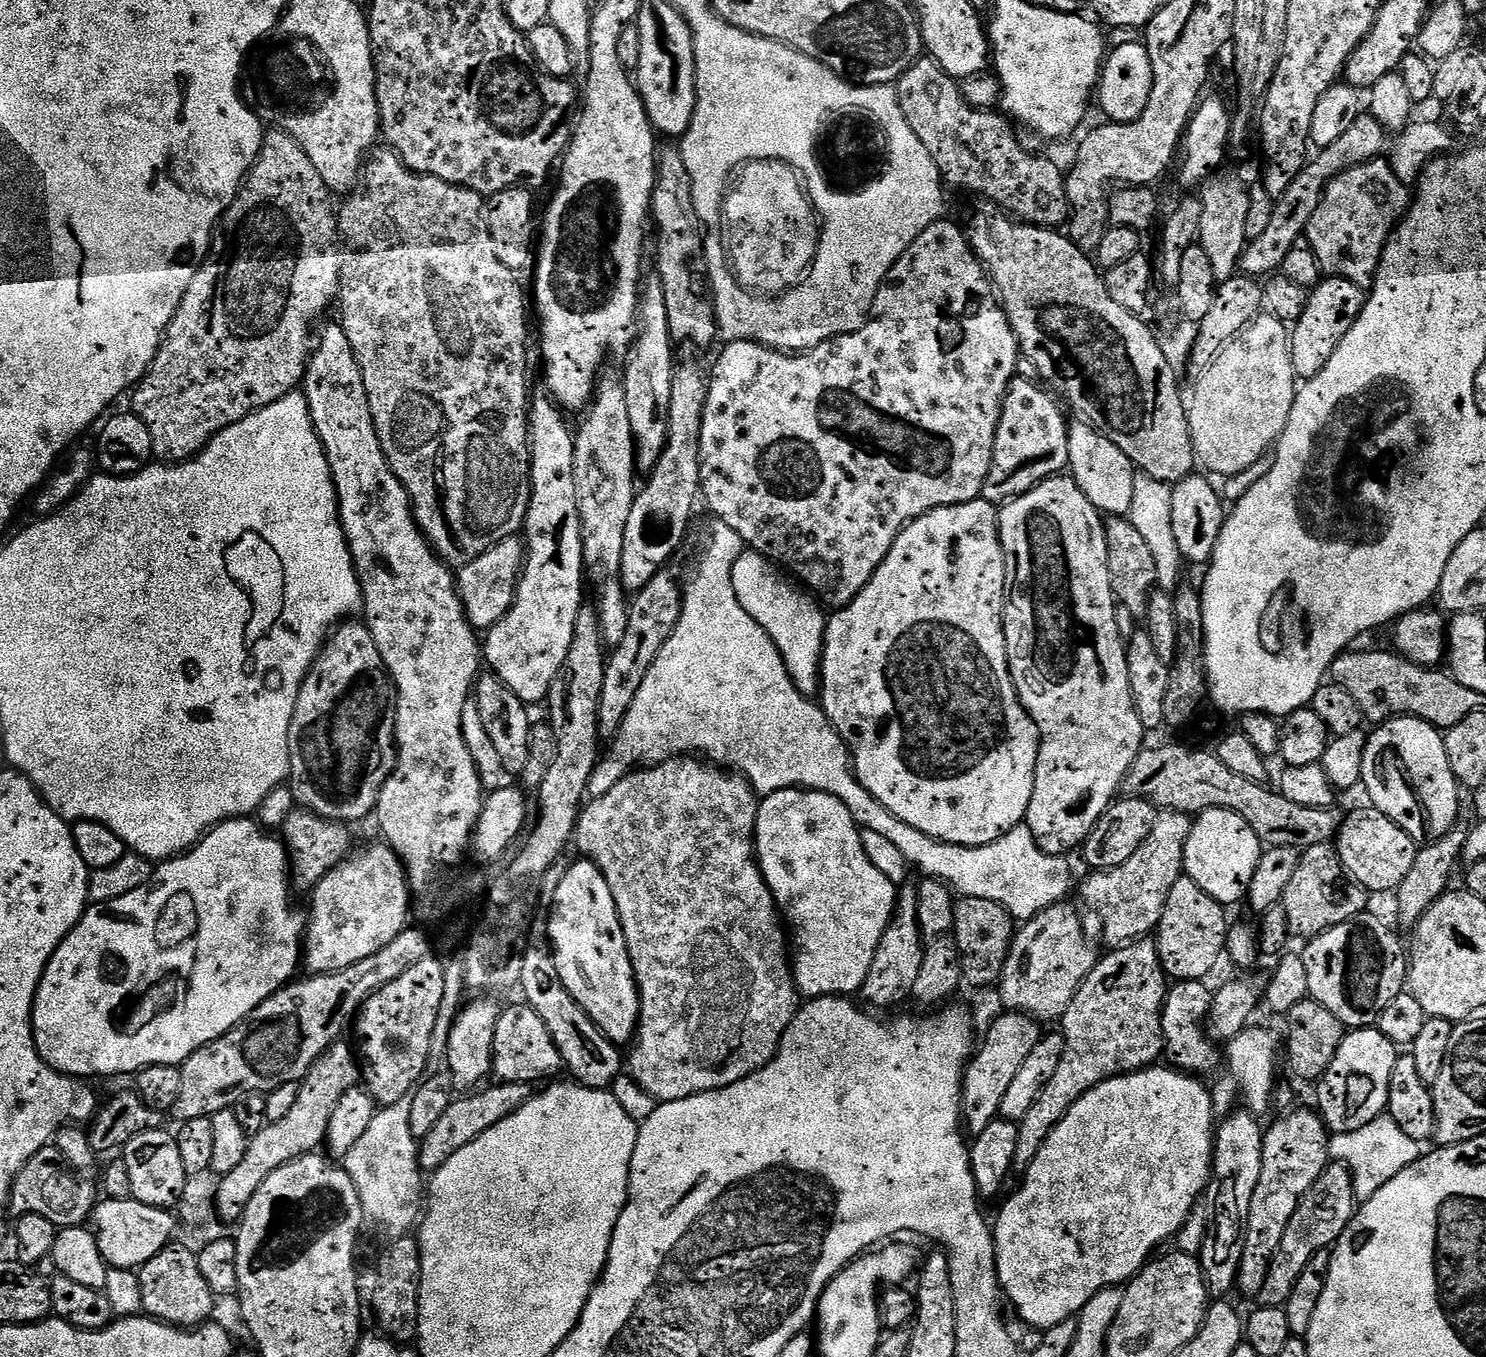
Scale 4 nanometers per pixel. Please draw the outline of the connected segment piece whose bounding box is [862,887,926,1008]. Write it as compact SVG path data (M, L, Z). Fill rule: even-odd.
M901 887L896 897L892 923L888 925L886 934L882 934L882 942L878 942L878 950L874 950L874 962L870 962L870 974L866 974L862 989L865 1000L863 1003L873 1004L876 1008L892 1008L904 999L907 1001L914 990L914 982L918 982L918 974L922 971L925 947L926 941L918 926L917 889Z

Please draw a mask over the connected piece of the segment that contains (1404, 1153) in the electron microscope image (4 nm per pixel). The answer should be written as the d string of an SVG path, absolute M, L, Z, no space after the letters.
M1387 1114L1374 1118L1362 1126L1362 1130L1337 1132L1328 1141L1328 1154L1335 1163L1340 1164L1352 1175L1354 1197L1363 1202L1374 1198L1390 1178L1398 1178L1402 1170L1409 1168L1422 1155L1422 1145L1407 1137L1406 1133L1398 1127L1398 1122Z

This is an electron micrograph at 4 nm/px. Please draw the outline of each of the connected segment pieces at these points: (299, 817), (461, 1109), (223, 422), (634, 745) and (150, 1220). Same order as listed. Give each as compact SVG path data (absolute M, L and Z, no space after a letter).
M294 810L286 818L282 829L284 849L288 851L290 884L297 893L311 893L330 870L334 870L343 860L348 859L352 848L353 829L347 824L337 824L335 820L323 820L318 814Z
M494 1084L491 1087L461 1095L464 1096L461 1100L460 1097L453 1099L452 1104L446 1106L446 1114L442 1114L438 1126L434 1126L434 1130L430 1130L430 1134L426 1134L419 1145L419 1164L425 1173L435 1174L447 1160L458 1154L458 1150L462 1150L462 1146L470 1146L474 1138L486 1134L486 1130L504 1121L532 1096L531 1087L526 1084Z
M283 130L269 131L264 137L260 159L248 173L248 179L245 180L244 187L240 189L234 211L231 213L231 216L233 215L232 225L229 226L228 233L224 237L222 237L223 235L219 237L220 253L217 254L216 260L214 256L200 265L194 282L190 284L190 290L184 295L167 332L164 333L163 340L160 341L160 349L150 370L144 375L135 391L131 393L131 396L133 395L131 411L144 423L146 430L150 430L152 455L157 461L166 464L183 464L185 460L190 460L193 456L203 452L209 440L217 436L223 428L237 424L239 420L245 420L253 412L261 412L266 406L278 402L301 387L304 372L308 369L310 349L314 344L312 327L315 326L316 319L331 304L333 307L337 303L340 295L342 241L338 227L338 212L335 207L332 209L331 199L333 200L333 197L328 191L326 182L322 182L322 174L318 174L314 162L310 162L310 158L306 158L306 150L302 150L302 146L298 146L298 142L294 142L294 138Z
M719 522L713 525L712 533L700 552L696 573L689 578L688 584L686 580L683 585L684 605L678 626L666 646L662 646L658 658L654 658L654 666L650 666L650 674L646 674L642 681L638 698L634 698L634 706L630 706L630 714L626 714L626 722L616 739L611 741L609 748L612 749L609 752L607 749L597 764L588 783L588 796L599 798L610 794L610 790L637 766L655 766L669 758L695 754L713 765L743 776L760 798L787 788L807 788L809 792L825 792L838 798L838 802L850 810L865 833L873 832L881 836L894 851L901 852L921 872L921 877L941 880L961 897L973 896L998 902L1017 921L1033 920L1042 910L1061 903L1072 888L1072 868L1065 857L1043 852L1034 834L1030 834L1027 823L1020 824L986 846L971 848L943 844L922 834L922 830L914 830L914 826L906 826L902 818L894 818L894 814L890 814L890 810L886 810L886 806L882 806L882 802L875 800L870 790L858 782L848 747L836 733L836 727L828 721L823 707L796 689L778 646L774 646L770 634L766 634L766 630L758 626L746 610L742 610L738 594L734 594L732 567L746 551L744 540L738 538L730 526Z
M103 1199L92 1215L96 1241L102 1256L110 1268L135 1271L154 1258L162 1249L169 1247L176 1228L174 1215L169 1209L146 1206L137 1200Z

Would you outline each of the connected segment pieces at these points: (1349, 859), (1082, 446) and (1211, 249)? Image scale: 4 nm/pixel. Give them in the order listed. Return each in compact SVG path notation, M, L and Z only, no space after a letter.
M1365 806L1357 812L1348 812L1344 817L1344 825L1334 841L1340 863L1348 871L1348 875L1369 893L1395 893L1406 874L1410 874L1410 866L1414 866L1414 858L1418 851L1417 841L1406 834L1386 814L1378 809Z
M1073 419L1068 426L1068 441L1070 454L1068 455L1068 468L1073 480L1090 498L1090 502L1101 514L1108 516L1127 517L1130 504L1134 502L1134 482L1138 475L1137 469L1132 467L1130 458L1110 442L1094 426L1084 420Z
M1248 164L1241 166L1237 172L1225 171L1217 174L1202 185L1200 201L1202 202L1202 226L1198 246L1206 250L1214 266L1217 281L1223 282L1237 275L1240 258L1250 241L1246 234L1246 222L1250 218L1250 189L1253 187L1252 168Z

